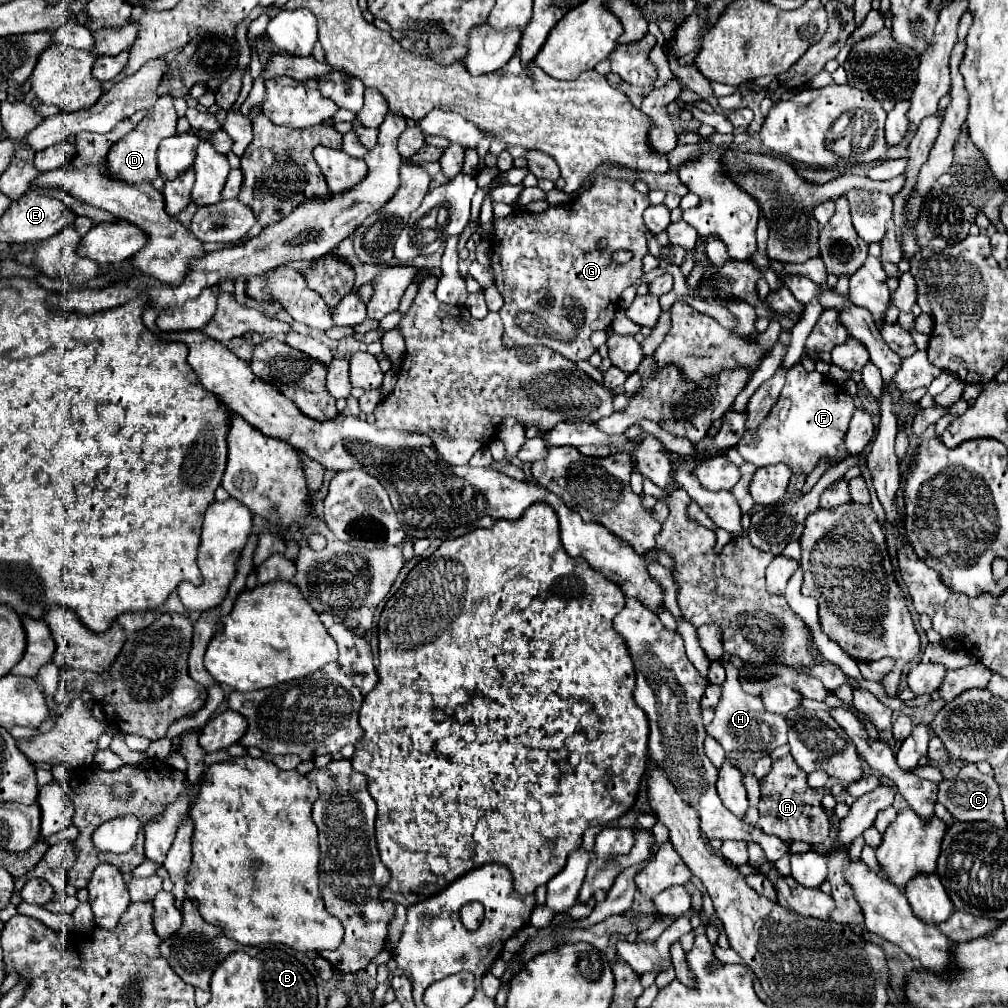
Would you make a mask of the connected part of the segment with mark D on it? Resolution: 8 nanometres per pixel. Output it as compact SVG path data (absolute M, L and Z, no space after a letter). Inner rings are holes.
M161 95L157 103L147 111L147 115L135 125L135 129L111 147L109 159L107 159L107 171L111 173L111 177L127 181L127 183L141 183L141 181L157 179L159 177L157 145L163 139L175 135L175 125L177 125L177 113L173 109L173 97Z

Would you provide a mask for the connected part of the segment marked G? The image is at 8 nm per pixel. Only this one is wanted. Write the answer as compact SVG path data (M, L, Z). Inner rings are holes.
M597 179L595 185L575 197L573 201L557 207L549 207L543 213L513 211L505 219L495 219L493 231L493 257L491 269L495 273L495 287L505 299L499 315L505 325L505 347L533 347L543 345L559 351L569 361L587 361L597 349L589 337L595 327L609 327L621 293L641 279L641 261L649 253L643 225L643 211L649 205L647 193L639 193L627 181ZM599 241L607 241L607 247L599 247ZM617 249L629 249L633 259L625 265L615 265L611 253Z

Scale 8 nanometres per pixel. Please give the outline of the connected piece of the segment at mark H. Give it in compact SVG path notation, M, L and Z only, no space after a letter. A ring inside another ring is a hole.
M729 675L723 683L723 695L715 707L715 719L707 725L707 735L713 737L725 751L763 751L771 753L779 745L787 743L787 721L781 715L769 713L763 709L761 697L747 695L739 679Z

